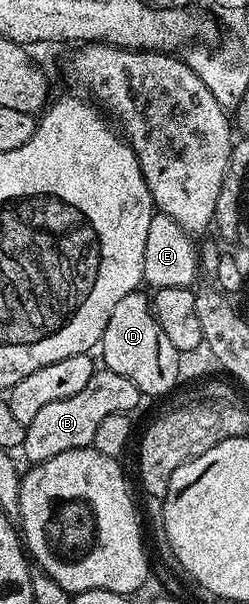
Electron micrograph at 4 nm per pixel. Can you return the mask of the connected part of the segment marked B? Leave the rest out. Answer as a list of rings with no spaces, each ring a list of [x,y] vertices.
[[[96,369],[92,373],[92,381],[75,393],[73,397],[64,397],[64,401],[52,401],[52,405],[44,405],[36,417],[26,424],[26,436],[22,442],[21,454],[26,454],[27,464],[33,465],[48,461],[48,457],[56,457],[56,453],[68,453],[68,449],[80,449],[93,444],[96,429],[104,417],[112,413],[134,413],[138,402],[144,396],[128,377],[120,377],[120,373],[112,373],[105,369]]]

